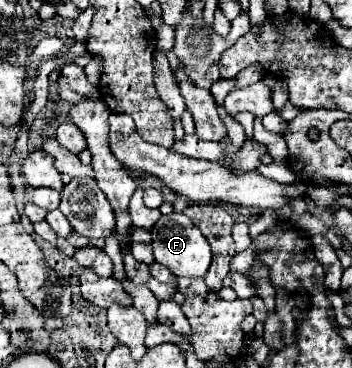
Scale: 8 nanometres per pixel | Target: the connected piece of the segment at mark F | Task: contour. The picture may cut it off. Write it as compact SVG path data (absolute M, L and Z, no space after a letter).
M170 213L158 219L158 223L150 229L150 235L154 237L152 241L152 251L154 259L162 265L166 265L176 277L202 277L208 267L210 267L210 245L206 237L200 233L200 229L186 217L178 213Z

